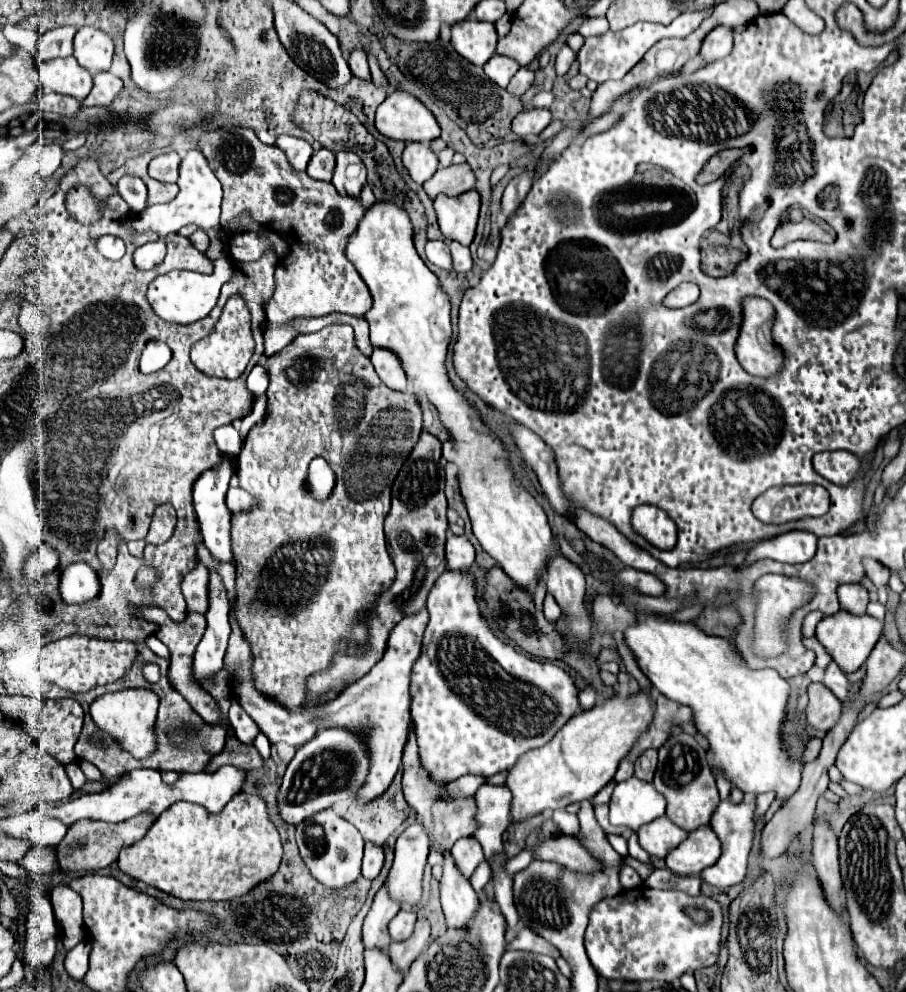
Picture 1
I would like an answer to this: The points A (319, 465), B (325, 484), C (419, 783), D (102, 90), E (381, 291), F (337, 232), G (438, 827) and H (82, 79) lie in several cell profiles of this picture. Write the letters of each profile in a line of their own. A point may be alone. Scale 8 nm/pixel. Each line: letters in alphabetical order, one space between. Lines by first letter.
A B
C G
D
E
F
H

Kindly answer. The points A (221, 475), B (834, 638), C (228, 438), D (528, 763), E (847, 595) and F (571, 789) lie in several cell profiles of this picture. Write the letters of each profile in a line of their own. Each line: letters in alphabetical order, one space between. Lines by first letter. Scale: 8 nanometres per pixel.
A
B
C
D F
E

